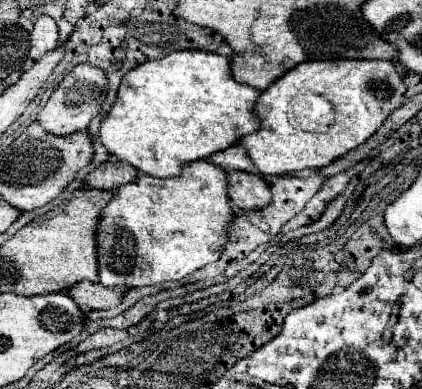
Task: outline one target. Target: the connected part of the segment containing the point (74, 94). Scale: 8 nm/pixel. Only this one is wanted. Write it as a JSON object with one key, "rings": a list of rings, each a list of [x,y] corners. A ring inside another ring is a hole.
{"rings":[[[87,63],[77,65],[73,71],[69,71],[63,81],[55,87],[55,91],[51,93],[49,101],[45,103],[45,107],[39,111],[37,121],[39,125],[51,133],[51,135],[71,135],[75,131],[83,131],[87,129],[89,121],[93,117],[97,117],[101,113],[101,101],[107,93],[107,77],[103,75],[103,71],[99,71],[97,67],[91,67]]]}

